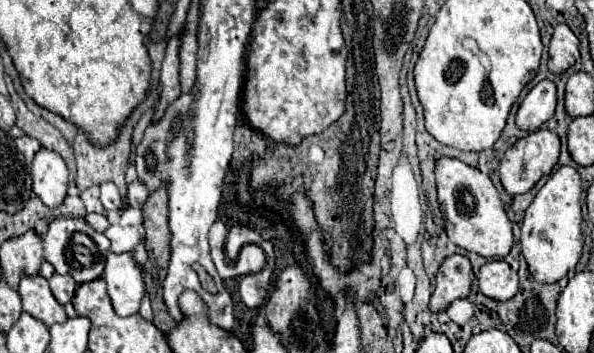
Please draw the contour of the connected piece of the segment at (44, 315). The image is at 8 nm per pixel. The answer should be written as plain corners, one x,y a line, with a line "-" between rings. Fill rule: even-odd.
23,276
19,284
19,296
23,300
23,310
35,320
51,328
57,322
65,322
65,310
51,294
49,282
43,276

